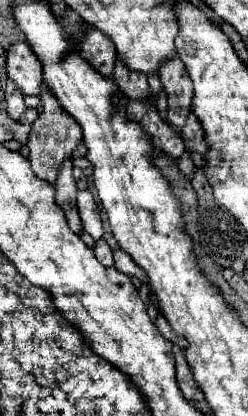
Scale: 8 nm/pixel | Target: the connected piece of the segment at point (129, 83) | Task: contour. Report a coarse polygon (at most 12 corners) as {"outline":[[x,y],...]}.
{"outline":[[117,61],[113,81],[129,99],[149,97],[147,77]]}

